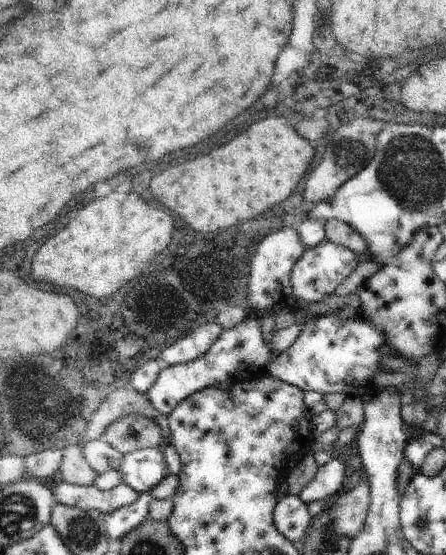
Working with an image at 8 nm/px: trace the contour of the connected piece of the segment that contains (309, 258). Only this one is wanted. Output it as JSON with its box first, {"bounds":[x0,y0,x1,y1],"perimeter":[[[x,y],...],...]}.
{"bounds":[290,242,362,304],"perimeter":[[[320,242],[312,250],[304,250],[304,254],[298,258],[290,272],[290,284],[292,284],[292,298],[304,304],[316,304],[326,300],[334,294],[334,290],[356,270],[358,262],[362,258],[356,256],[356,252],[338,246],[334,242]]]}

